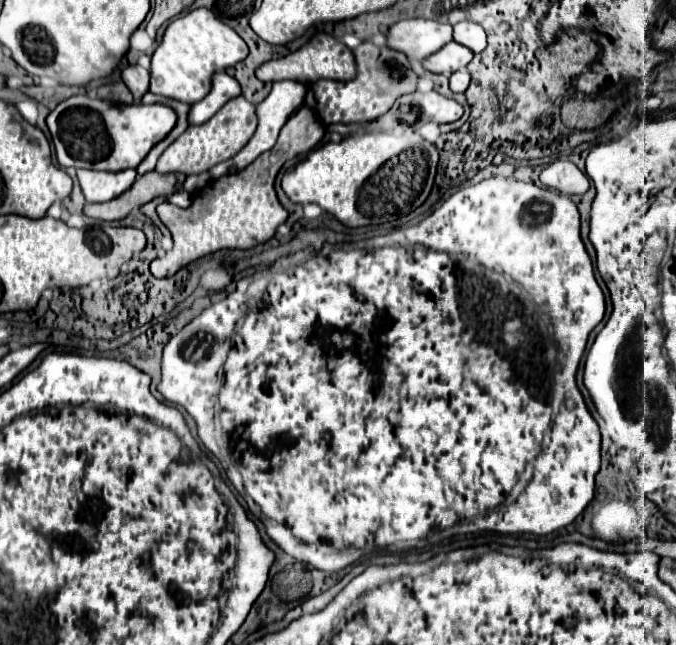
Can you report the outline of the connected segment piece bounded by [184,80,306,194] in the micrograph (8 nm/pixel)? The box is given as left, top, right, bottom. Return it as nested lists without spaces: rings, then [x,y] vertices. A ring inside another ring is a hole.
[[[282,80],[282,82],[274,82],[274,86],[272,86],[272,92],[256,106],[256,114],[258,114],[258,128],[256,128],[256,132],[254,132],[254,136],[250,138],[250,142],[234,156],[234,158],[230,158],[230,160],[226,160],[226,162],[220,162],[220,164],[216,164],[216,166],[212,166],[208,172],[202,172],[202,174],[192,174],[192,176],[188,176],[186,178],[186,182],[184,182],[184,190],[186,192],[196,192],[196,190],[200,190],[200,188],[204,188],[206,184],[210,184],[212,180],[218,180],[220,176],[224,176],[224,174],[230,174],[230,172],[240,172],[240,170],[244,170],[252,160],[256,160],[262,152],[266,152],[266,150],[270,150],[274,144],[276,144],[276,138],[278,138],[278,132],[280,132],[280,128],[284,126],[284,122],[290,118],[290,114],[296,110],[296,108],[300,108],[302,104],[304,104],[304,94],[306,94],[306,86],[304,84],[300,84],[300,82],[294,82],[294,80]]]

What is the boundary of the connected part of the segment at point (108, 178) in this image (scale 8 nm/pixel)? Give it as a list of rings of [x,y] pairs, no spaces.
[[[78,170],[78,180],[88,202],[108,202],[126,192],[134,184],[136,170],[122,172]]]

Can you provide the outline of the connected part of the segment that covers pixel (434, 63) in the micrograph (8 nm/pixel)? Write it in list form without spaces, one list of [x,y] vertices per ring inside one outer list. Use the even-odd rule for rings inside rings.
[[[448,42],[444,48],[440,48],[440,52],[428,56],[428,60],[422,60],[424,70],[434,72],[434,74],[444,74],[450,76],[456,70],[468,66],[468,62],[472,60],[472,52],[468,52],[466,46],[460,46],[458,42]]]

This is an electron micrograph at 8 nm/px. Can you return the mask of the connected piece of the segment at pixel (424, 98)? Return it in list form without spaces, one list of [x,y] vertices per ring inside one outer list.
[[[414,92],[410,98],[414,100],[412,106],[418,106],[420,114],[436,124],[454,122],[462,116],[462,106],[450,98],[440,96],[438,92],[426,92],[426,94]]]

